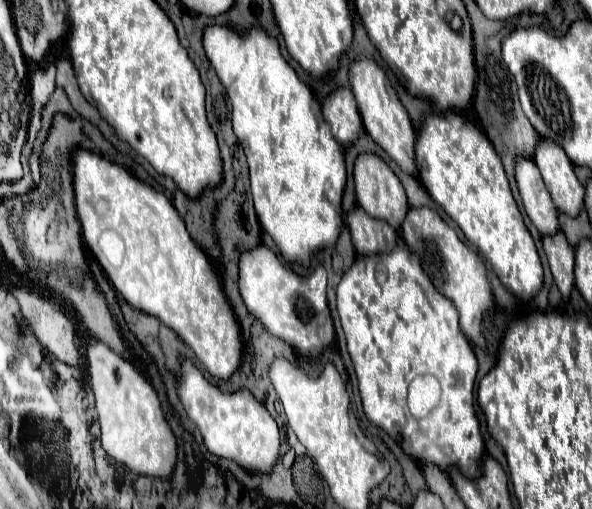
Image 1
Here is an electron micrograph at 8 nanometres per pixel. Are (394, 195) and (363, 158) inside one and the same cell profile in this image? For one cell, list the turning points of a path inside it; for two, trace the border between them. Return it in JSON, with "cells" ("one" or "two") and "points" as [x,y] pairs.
{"cells":"one","points":[[394,185]]}

